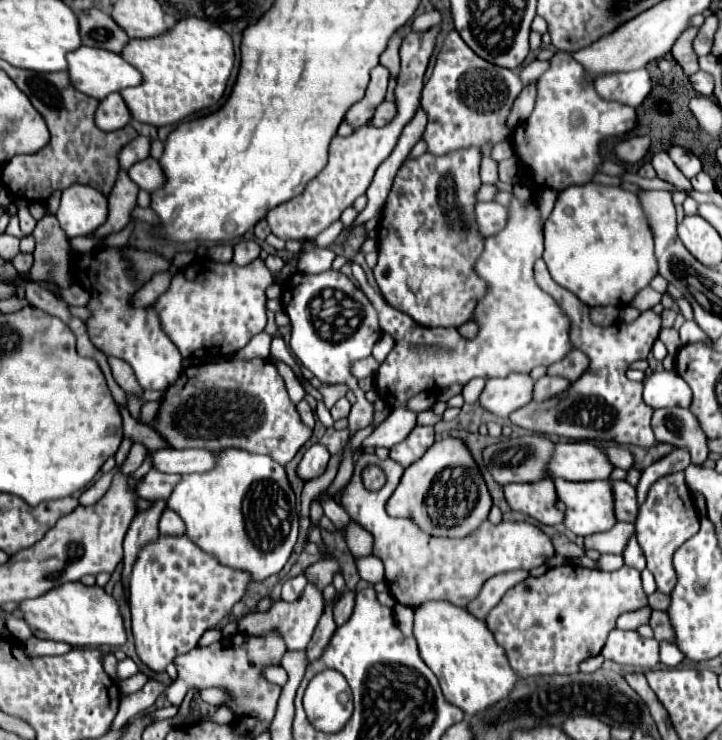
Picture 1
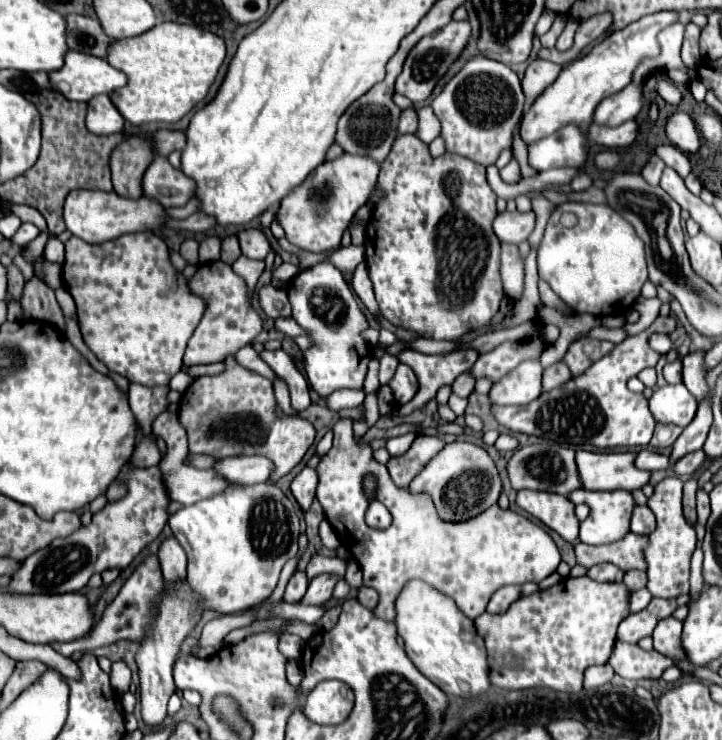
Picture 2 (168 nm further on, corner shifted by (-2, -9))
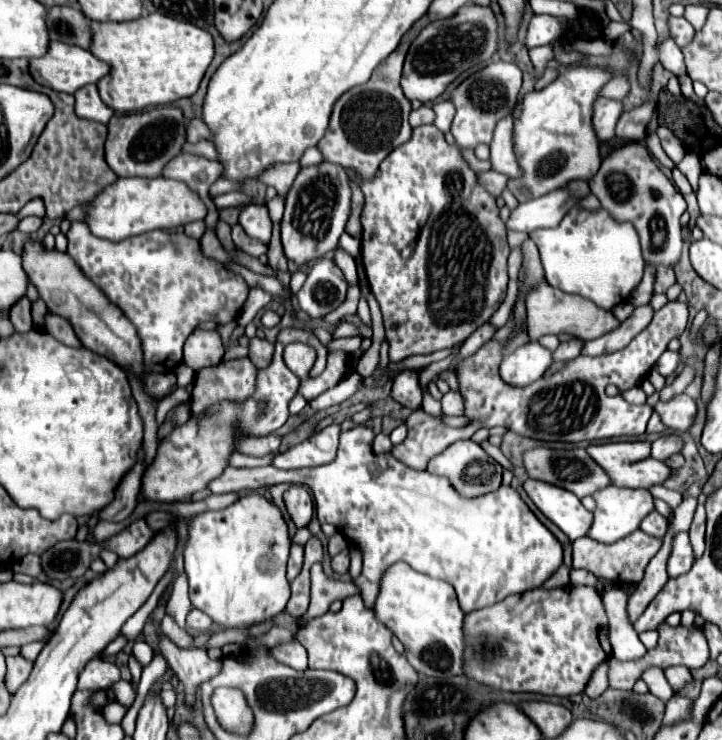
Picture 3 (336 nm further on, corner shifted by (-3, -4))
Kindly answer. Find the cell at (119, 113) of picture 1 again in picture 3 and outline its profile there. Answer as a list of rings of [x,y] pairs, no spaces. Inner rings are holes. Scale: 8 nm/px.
[[[85,85],[81,93],[75,93],[75,109],[81,119],[107,123],[113,117],[113,109],[109,109],[99,97],[97,85]]]

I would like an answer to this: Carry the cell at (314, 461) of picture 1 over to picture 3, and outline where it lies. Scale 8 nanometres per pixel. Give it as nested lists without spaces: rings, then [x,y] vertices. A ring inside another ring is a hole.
[[[291,485],[289,491],[285,491],[283,495],[287,511],[293,519],[293,523],[301,529],[307,527],[307,523],[311,521],[313,515],[313,499],[309,495],[309,491],[303,485]]]

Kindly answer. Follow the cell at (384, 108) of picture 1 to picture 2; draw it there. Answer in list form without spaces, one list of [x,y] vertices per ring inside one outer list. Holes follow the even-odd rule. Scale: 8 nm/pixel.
[[[414,108],[410,110],[404,110],[402,116],[400,116],[400,134],[414,134],[416,132],[416,126],[418,126],[418,114]]]

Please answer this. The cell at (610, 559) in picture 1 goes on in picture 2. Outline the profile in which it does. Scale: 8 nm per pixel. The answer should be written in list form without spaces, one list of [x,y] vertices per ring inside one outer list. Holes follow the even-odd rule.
[[[598,564],[598,566],[592,566],[586,572],[586,576],[596,580],[596,582],[620,582],[624,572],[618,570],[616,566],[612,566],[612,564]]]

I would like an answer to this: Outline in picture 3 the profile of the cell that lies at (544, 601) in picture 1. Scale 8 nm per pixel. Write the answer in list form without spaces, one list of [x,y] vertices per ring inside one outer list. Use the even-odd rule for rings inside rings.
[[[539,587],[465,615],[465,675],[493,689],[575,695],[585,689],[593,669],[609,655],[609,621],[595,587]]]

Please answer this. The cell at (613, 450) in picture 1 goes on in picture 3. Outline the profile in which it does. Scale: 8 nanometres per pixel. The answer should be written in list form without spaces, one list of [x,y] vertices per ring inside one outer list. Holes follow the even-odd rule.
[[[675,435],[673,437],[659,437],[651,445],[651,457],[657,459],[657,461],[665,461],[673,453],[679,453],[681,447],[683,447],[681,437],[675,437]]]

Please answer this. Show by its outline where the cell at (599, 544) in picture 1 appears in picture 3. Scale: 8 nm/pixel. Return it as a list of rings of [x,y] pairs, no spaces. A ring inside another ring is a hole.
[[[641,529],[633,531],[631,535],[619,539],[617,543],[605,545],[591,537],[581,537],[573,541],[573,569],[587,569],[593,575],[601,573],[601,577],[611,577],[613,583],[621,585],[621,581],[633,581],[639,583],[639,579],[645,573],[647,563],[655,557],[655,553],[661,549],[661,539],[651,537],[643,533]]]

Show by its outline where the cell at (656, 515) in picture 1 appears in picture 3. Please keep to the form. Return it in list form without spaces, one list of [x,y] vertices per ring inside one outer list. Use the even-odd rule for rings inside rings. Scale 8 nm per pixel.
[[[677,531],[673,535],[673,547],[671,547],[671,555],[667,561],[667,573],[669,577],[679,577],[683,573],[687,573],[691,569],[695,561],[691,543],[689,543],[689,533],[687,531]]]

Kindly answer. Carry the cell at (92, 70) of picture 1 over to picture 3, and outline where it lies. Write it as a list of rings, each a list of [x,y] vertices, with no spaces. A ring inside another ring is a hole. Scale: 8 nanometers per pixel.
[[[51,41],[49,53],[41,59],[31,59],[31,73],[33,79],[45,87],[51,87],[55,91],[63,91],[63,93],[75,93],[77,89],[89,85],[89,83],[97,83],[99,79],[103,79],[105,75],[109,75],[111,67],[97,59],[91,51],[85,49],[77,49],[77,45],[61,45]]]

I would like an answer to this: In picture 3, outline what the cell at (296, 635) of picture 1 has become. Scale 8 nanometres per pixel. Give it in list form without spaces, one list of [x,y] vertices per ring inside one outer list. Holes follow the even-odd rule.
[[[343,549],[331,559],[331,569],[337,575],[345,575],[349,571],[349,549]]]

